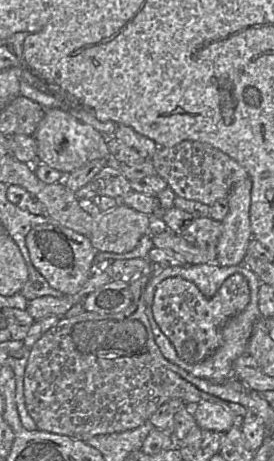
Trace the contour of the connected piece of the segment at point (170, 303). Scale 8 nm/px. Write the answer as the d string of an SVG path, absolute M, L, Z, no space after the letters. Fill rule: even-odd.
M238 273L228 277L211 298L205 297L194 283L180 277L171 277L157 285L152 313L161 331L174 346L178 357L186 363L195 364L218 349L223 342L224 326L242 312L249 301L247 280Z

